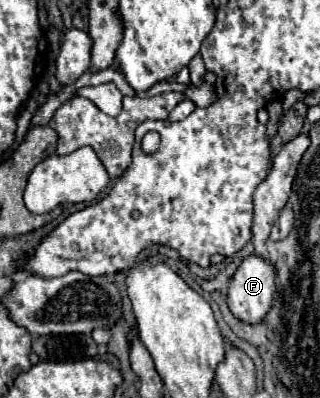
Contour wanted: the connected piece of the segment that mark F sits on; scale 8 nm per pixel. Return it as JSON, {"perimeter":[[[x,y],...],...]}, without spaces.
{"perimeter":[[[250,254],[242,260],[228,288],[228,308],[244,324],[264,320],[276,292],[276,268],[264,258]]]}

